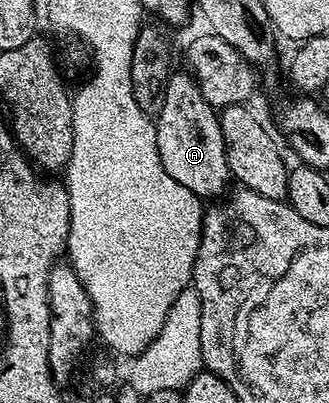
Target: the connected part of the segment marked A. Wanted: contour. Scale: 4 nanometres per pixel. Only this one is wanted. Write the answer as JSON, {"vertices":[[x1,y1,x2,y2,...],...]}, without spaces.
{"vertices":[[174,71,168,80,163,108,155,118,156,148,167,174,203,200,216,199,231,182,220,115,203,98,192,73]]}

